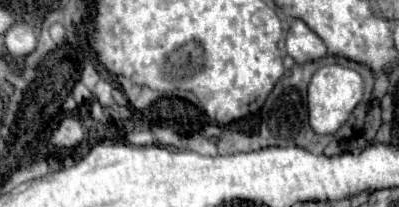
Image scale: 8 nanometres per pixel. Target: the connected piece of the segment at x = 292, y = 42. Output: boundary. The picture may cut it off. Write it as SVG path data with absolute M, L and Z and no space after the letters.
M297 18L287 32L287 54L297 64L305 64L327 56L327 48L323 40L303 20Z

